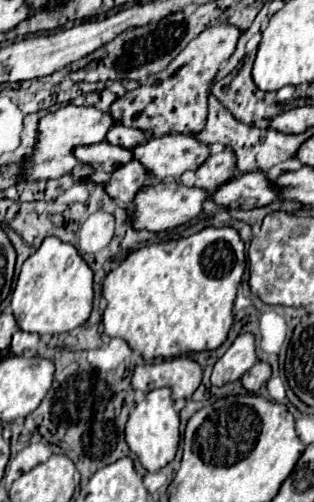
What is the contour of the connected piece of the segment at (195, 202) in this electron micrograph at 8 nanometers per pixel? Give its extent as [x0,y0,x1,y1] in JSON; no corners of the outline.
[132,181,210,231]

